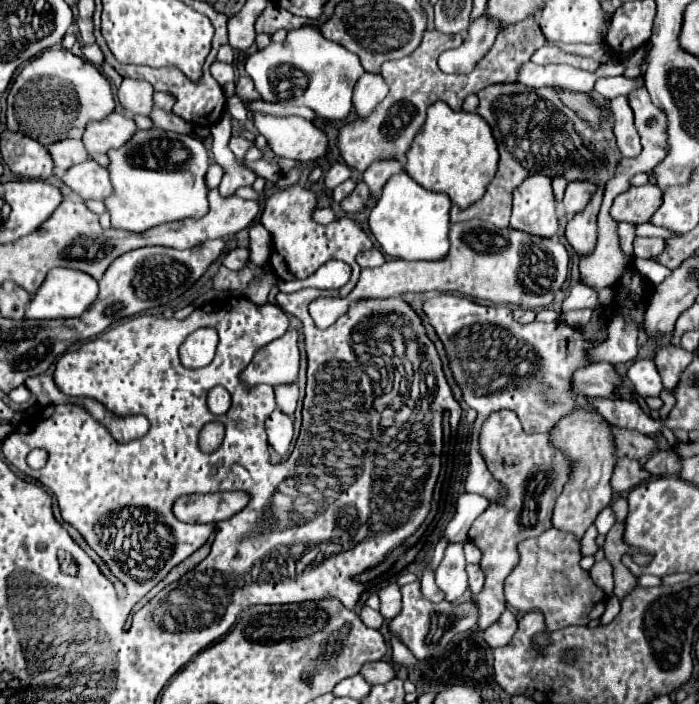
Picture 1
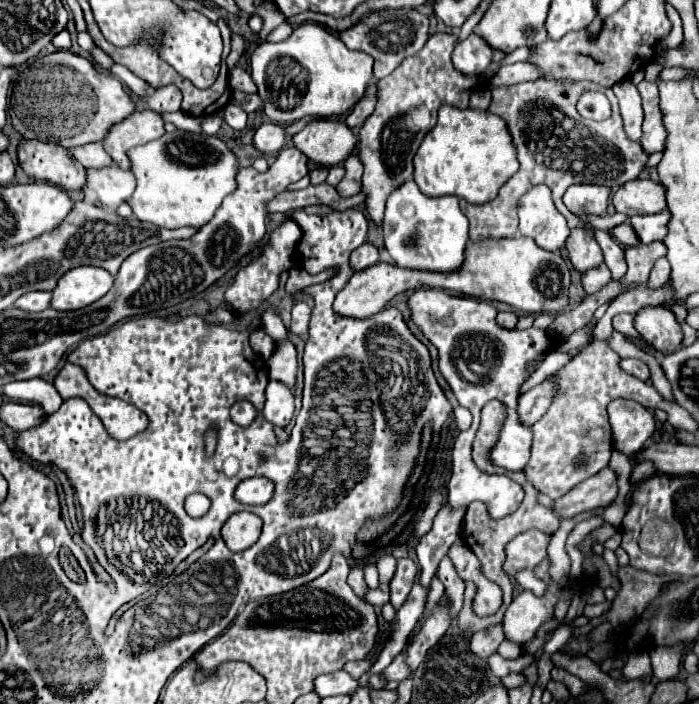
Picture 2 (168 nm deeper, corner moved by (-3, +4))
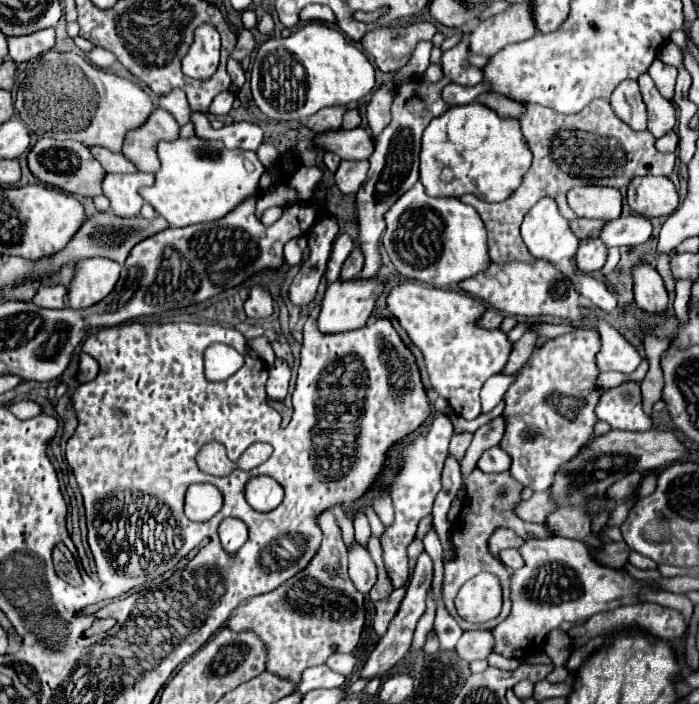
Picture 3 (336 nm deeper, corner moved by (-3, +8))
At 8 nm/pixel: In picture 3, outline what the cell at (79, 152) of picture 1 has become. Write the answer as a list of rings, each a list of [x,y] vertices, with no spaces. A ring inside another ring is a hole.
[[[90,148],[94,152],[94,158],[104,166],[106,172],[118,172],[118,174],[126,174],[126,172],[138,172],[138,168],[134,166],[134,162],[130,162],[124,154],[114,154],[106,148]]]

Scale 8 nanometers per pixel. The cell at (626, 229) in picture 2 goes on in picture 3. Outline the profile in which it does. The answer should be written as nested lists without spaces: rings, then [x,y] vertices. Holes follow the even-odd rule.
[[[574,218],[570,220],[572,232],[584,240],[584,238],[598,238],[598,228],[602,228],[604,222],[600,220],[588,220],[588,218]]]

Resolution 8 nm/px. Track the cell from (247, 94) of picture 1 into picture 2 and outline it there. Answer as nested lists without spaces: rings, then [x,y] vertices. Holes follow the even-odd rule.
[[[242,66],[230,68],[228,82],[230,82],[230,88],[232,88],[234,92],[256,92],[256,84],[254,84],[252,76],[250,76],[248,70],[244,70]]]

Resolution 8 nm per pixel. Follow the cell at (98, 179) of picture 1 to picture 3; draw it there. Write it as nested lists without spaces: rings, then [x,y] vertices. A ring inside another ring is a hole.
[[[106,174],[102,182],[104,196],[112,204],[112,212],[122,218],[140,216],[140,208],[144,206],[144,198],[138,194],[142,186],[152,186],[154,174]]]

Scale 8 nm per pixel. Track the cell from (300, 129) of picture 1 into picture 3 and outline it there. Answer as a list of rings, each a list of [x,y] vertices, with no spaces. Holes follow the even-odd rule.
[[[364,128],[330,130],[316,136],[316,144],[324,150],[336,152],[342,160],[368,160],[374,152],[372,136]]]

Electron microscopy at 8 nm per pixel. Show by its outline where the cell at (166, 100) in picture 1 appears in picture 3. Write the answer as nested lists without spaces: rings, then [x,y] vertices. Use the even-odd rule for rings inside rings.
[[[172,90],[170,94],[162,96],[162,98],[160,98],[160,106],[166,108],[182,126],[190,122],[192,110],[190,110],[188,98],[186,98],[186,94],[184,94],[182,90]]]

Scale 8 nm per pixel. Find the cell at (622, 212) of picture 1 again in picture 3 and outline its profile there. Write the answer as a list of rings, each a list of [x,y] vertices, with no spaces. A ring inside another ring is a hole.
[[[664,176],[634,178],[628,186],[628,204],[644,218],[670,216],[678,208],[678,192]]]

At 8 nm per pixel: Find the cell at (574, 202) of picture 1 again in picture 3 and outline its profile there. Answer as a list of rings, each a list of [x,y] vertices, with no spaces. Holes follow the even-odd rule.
[[[572,188],[568,192],[568,206],[576,216],[596,218],[596,220],[614,220],[622,210],[622,196],[616,188]]]

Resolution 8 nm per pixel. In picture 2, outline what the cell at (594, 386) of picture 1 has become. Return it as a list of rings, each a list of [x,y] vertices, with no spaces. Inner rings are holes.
[[[548,378],[518,398],[518,414],[520,414],[522,424],[538,422],[540,416],[550,408],[550,402],[552,402],[554,394],[558,392],[558,388],[554,388],[554,384],[556,382],[552,382]]]

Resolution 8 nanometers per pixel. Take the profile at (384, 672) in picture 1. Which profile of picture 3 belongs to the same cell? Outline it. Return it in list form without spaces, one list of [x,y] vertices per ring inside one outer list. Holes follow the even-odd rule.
[[[332,654],[326,660],[326,666],[332,668],[334,672],[340,672],[340,674],[348,676],[348,674],[352,674],[352,670],[356,666],[356,658],[352,654]]]

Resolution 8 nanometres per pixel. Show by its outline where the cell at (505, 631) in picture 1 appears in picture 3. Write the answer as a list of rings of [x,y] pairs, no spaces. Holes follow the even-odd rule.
[[[470,630],[464,632],[462,638],[456,644],[456,654],[466,660],[482,660],[490,654],[490,648],[494,644],[494,636],[490,630]]]

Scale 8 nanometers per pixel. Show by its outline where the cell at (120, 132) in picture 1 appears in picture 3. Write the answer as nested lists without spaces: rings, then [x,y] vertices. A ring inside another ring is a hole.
[[[156,108],[150,114],[150,120],[142,124],[142,128],[136,128],[134,132],[126,134],[122,152],[126,154],[126,158],[138,164],[138,170],[158,172],[160,168],[160,160],[156,154],[158,142],[176,140],[178,136],[180,136],[180,126],[174,120],[174,116],[164,108]]]

